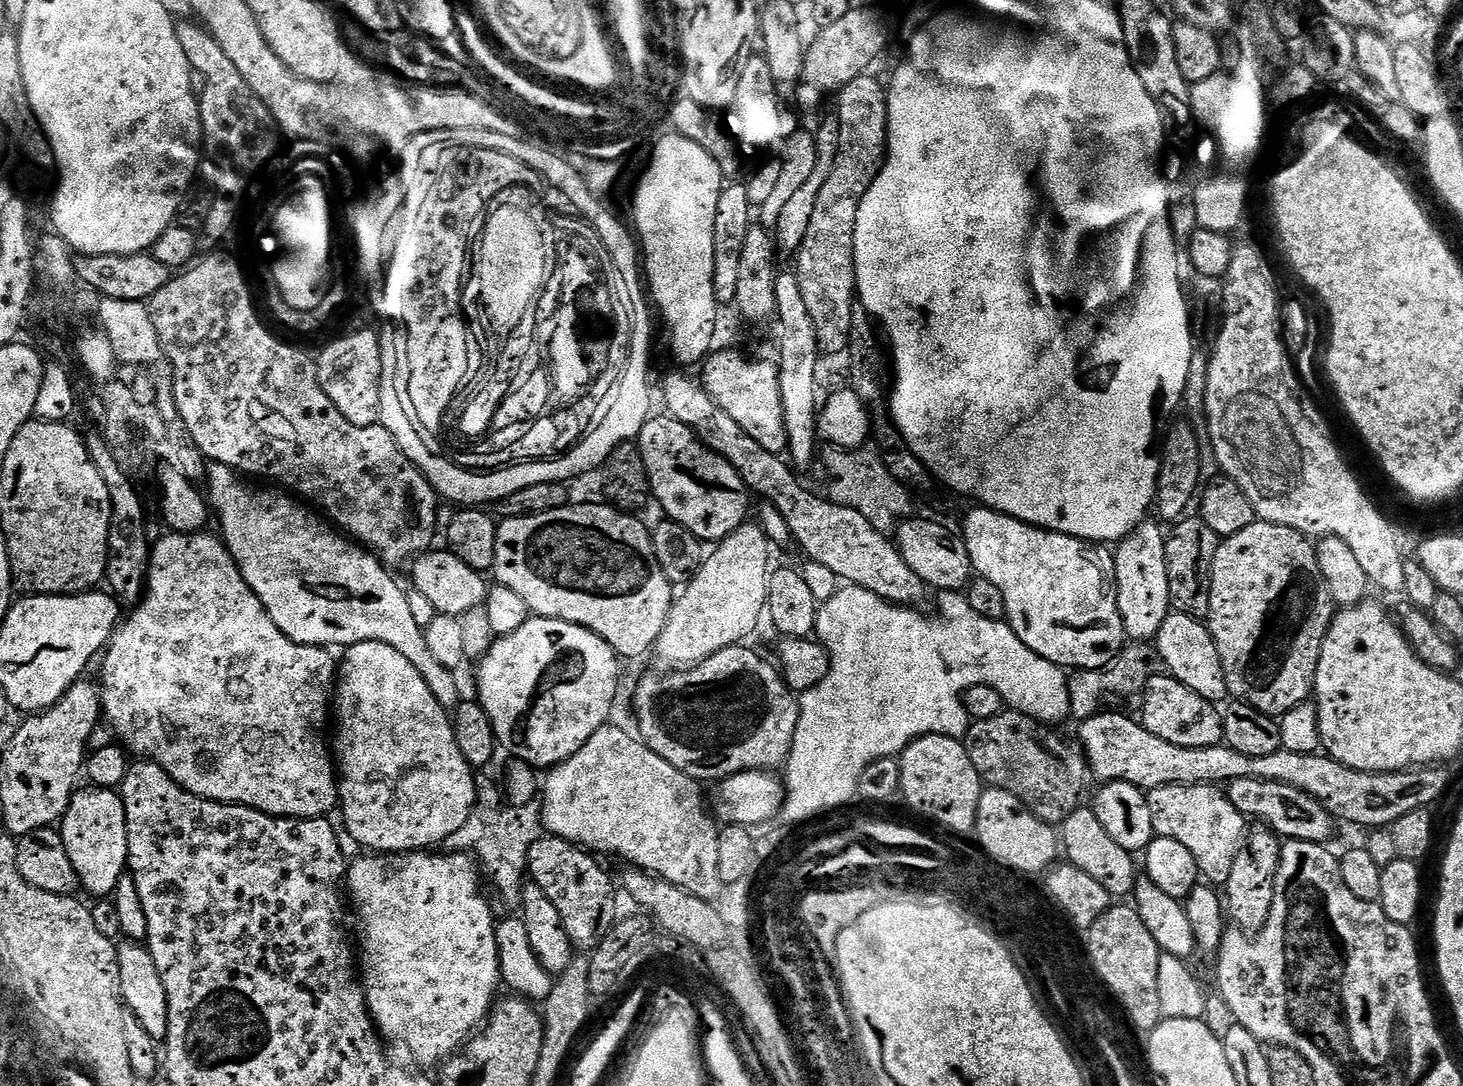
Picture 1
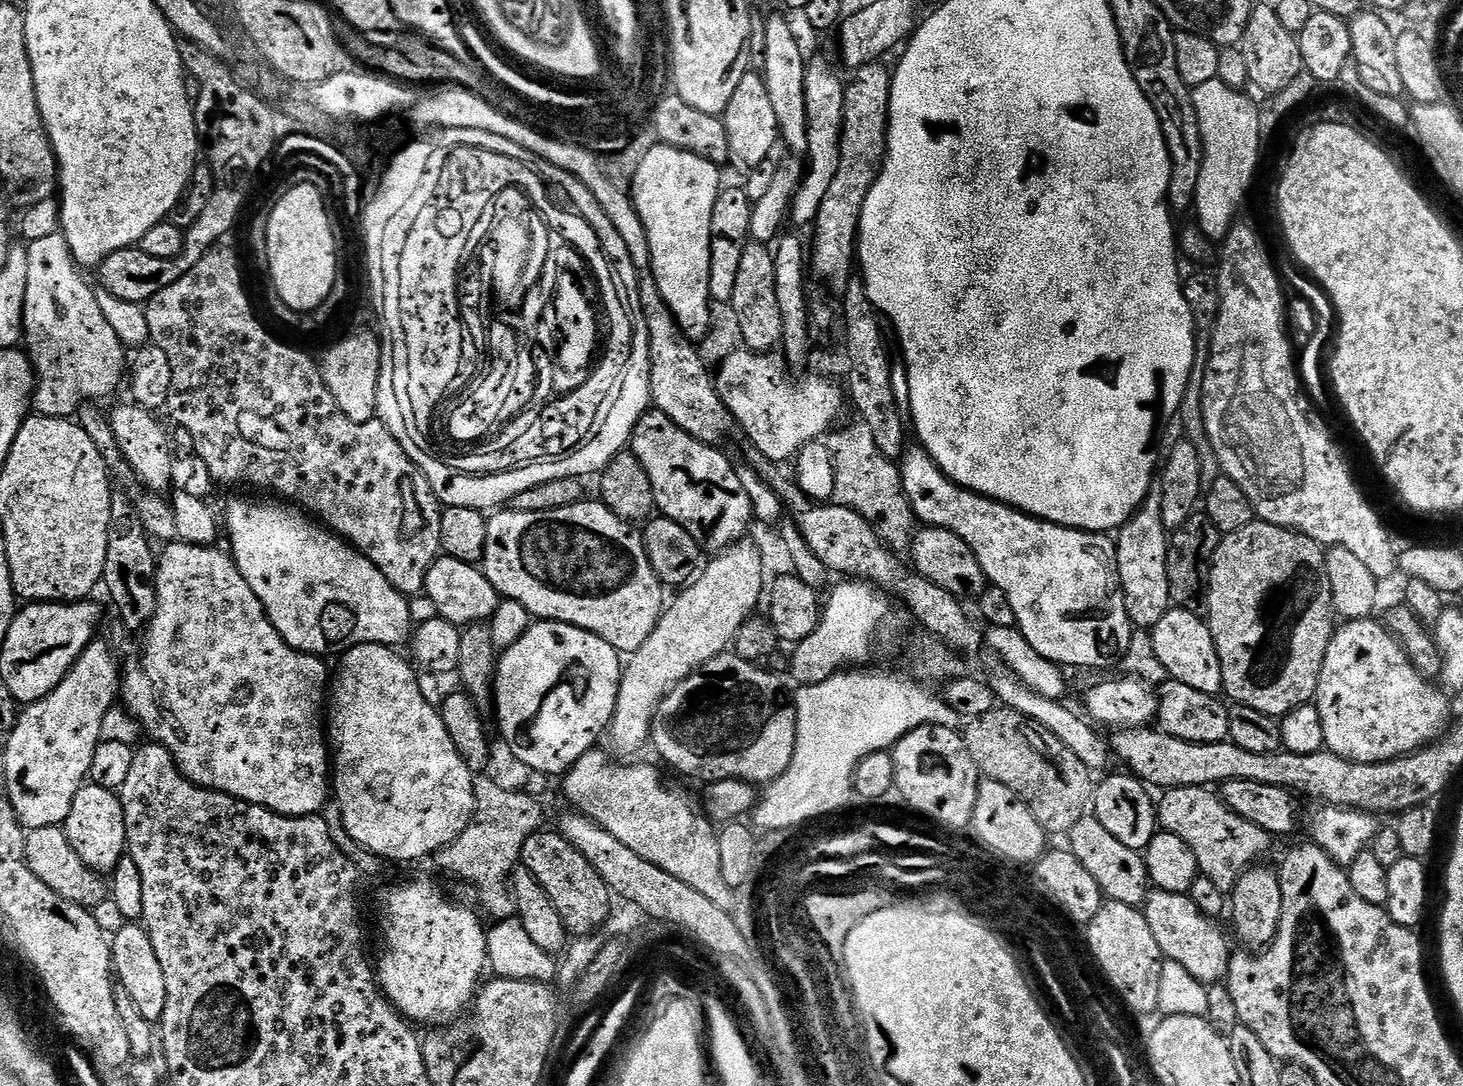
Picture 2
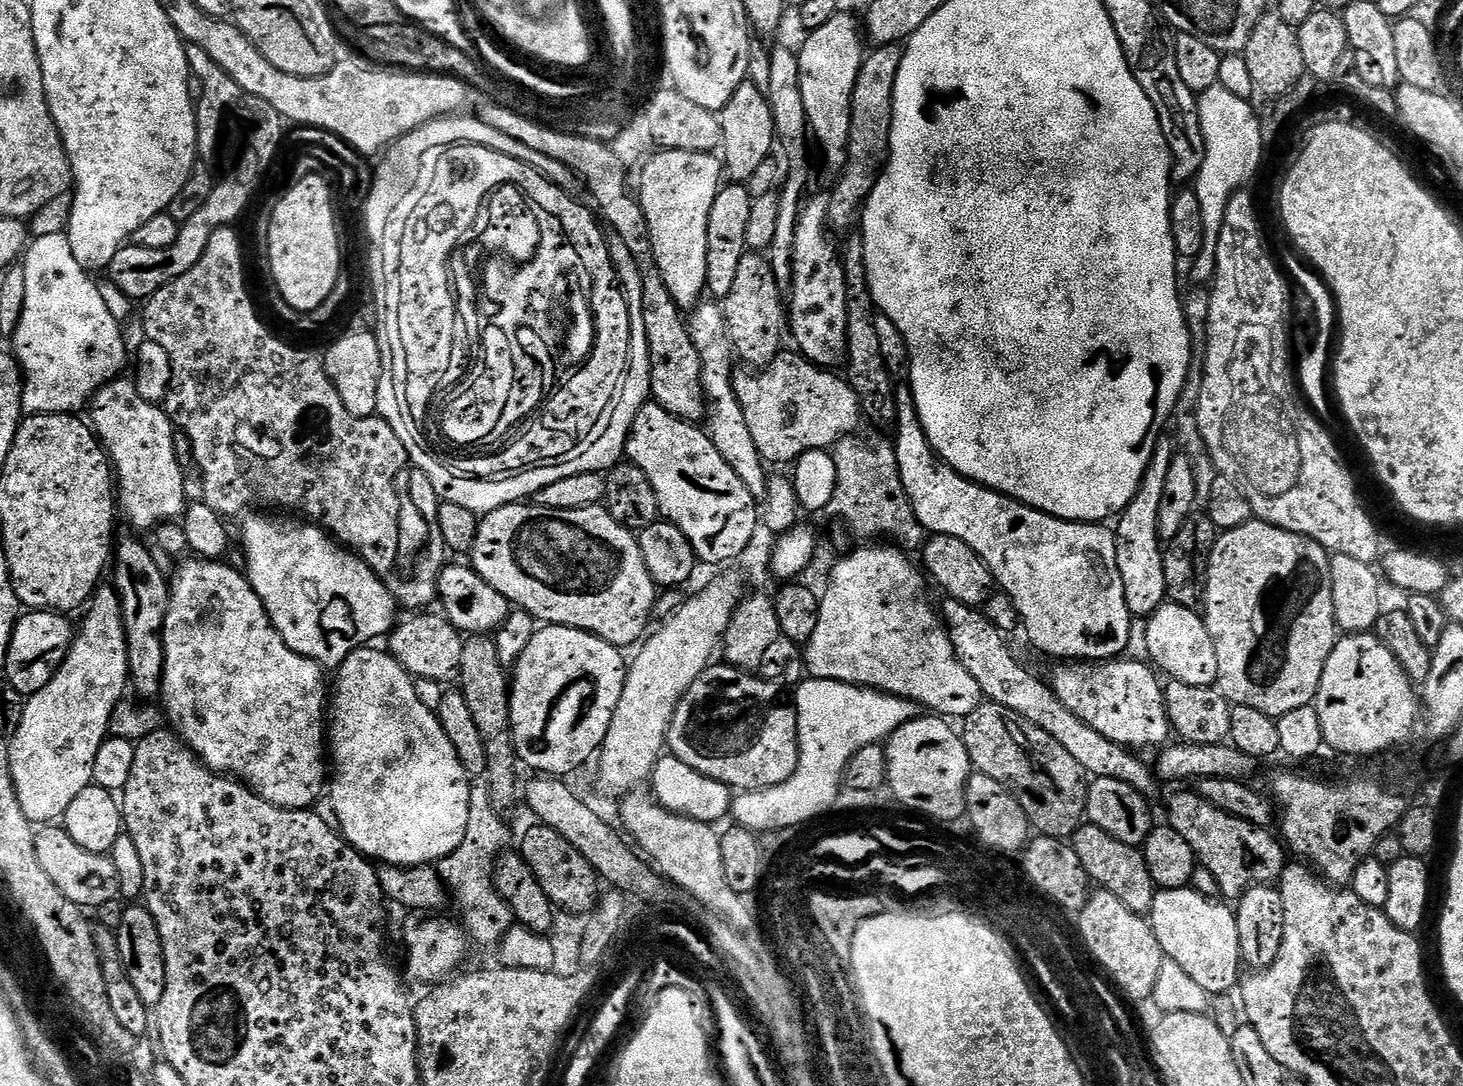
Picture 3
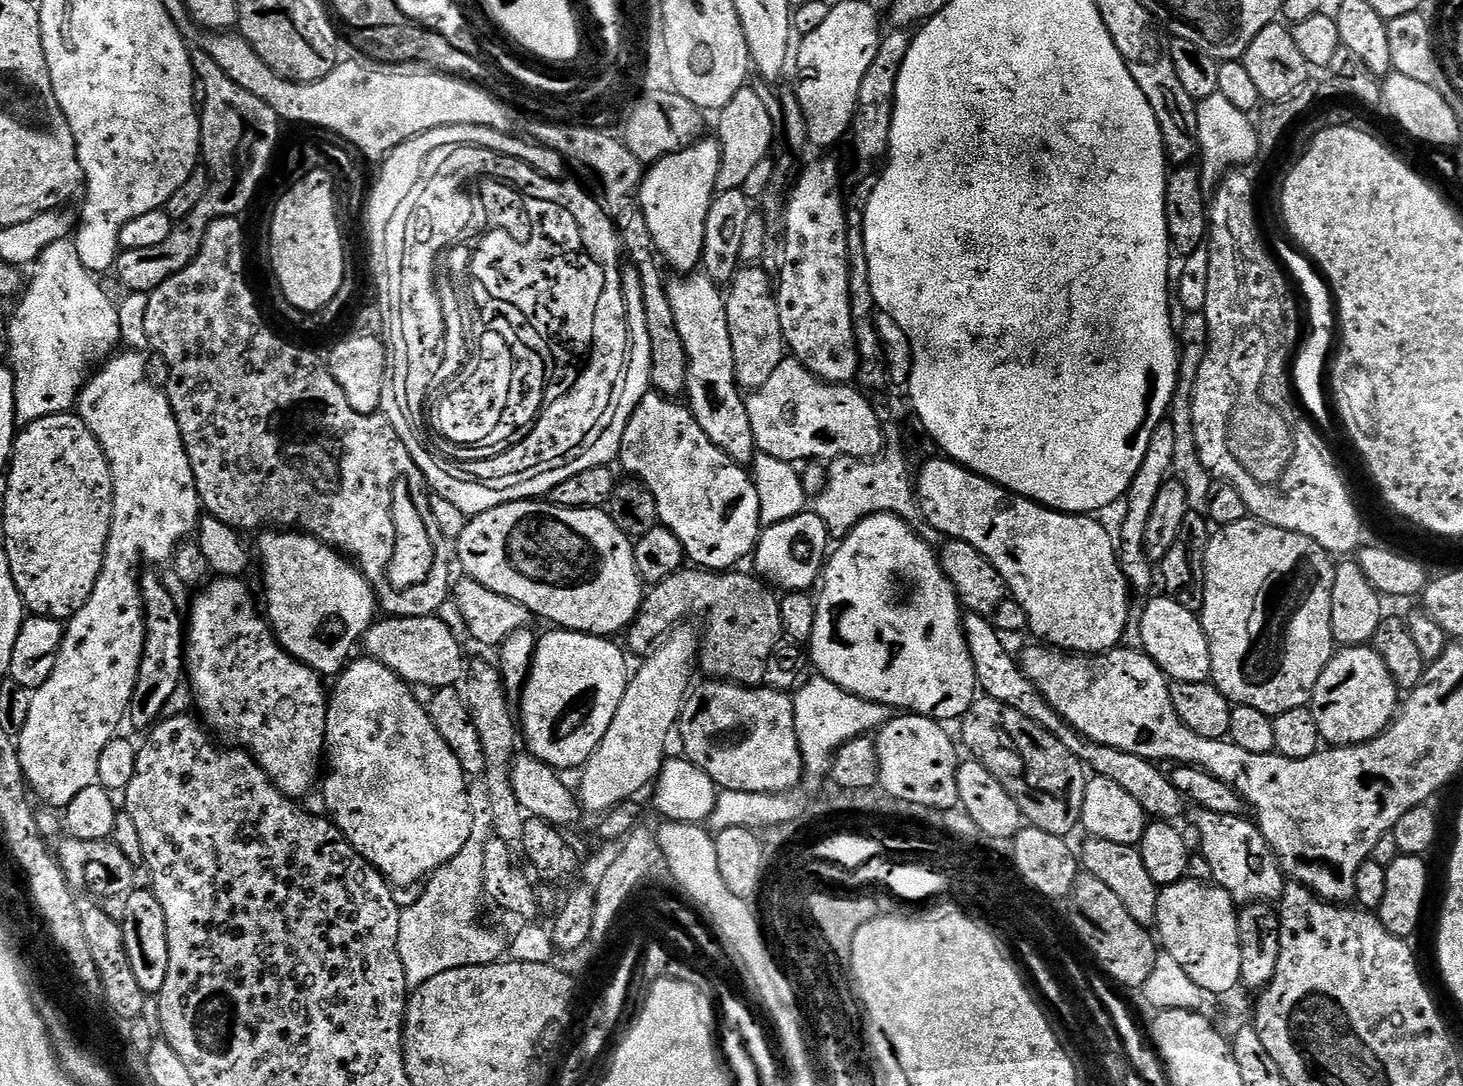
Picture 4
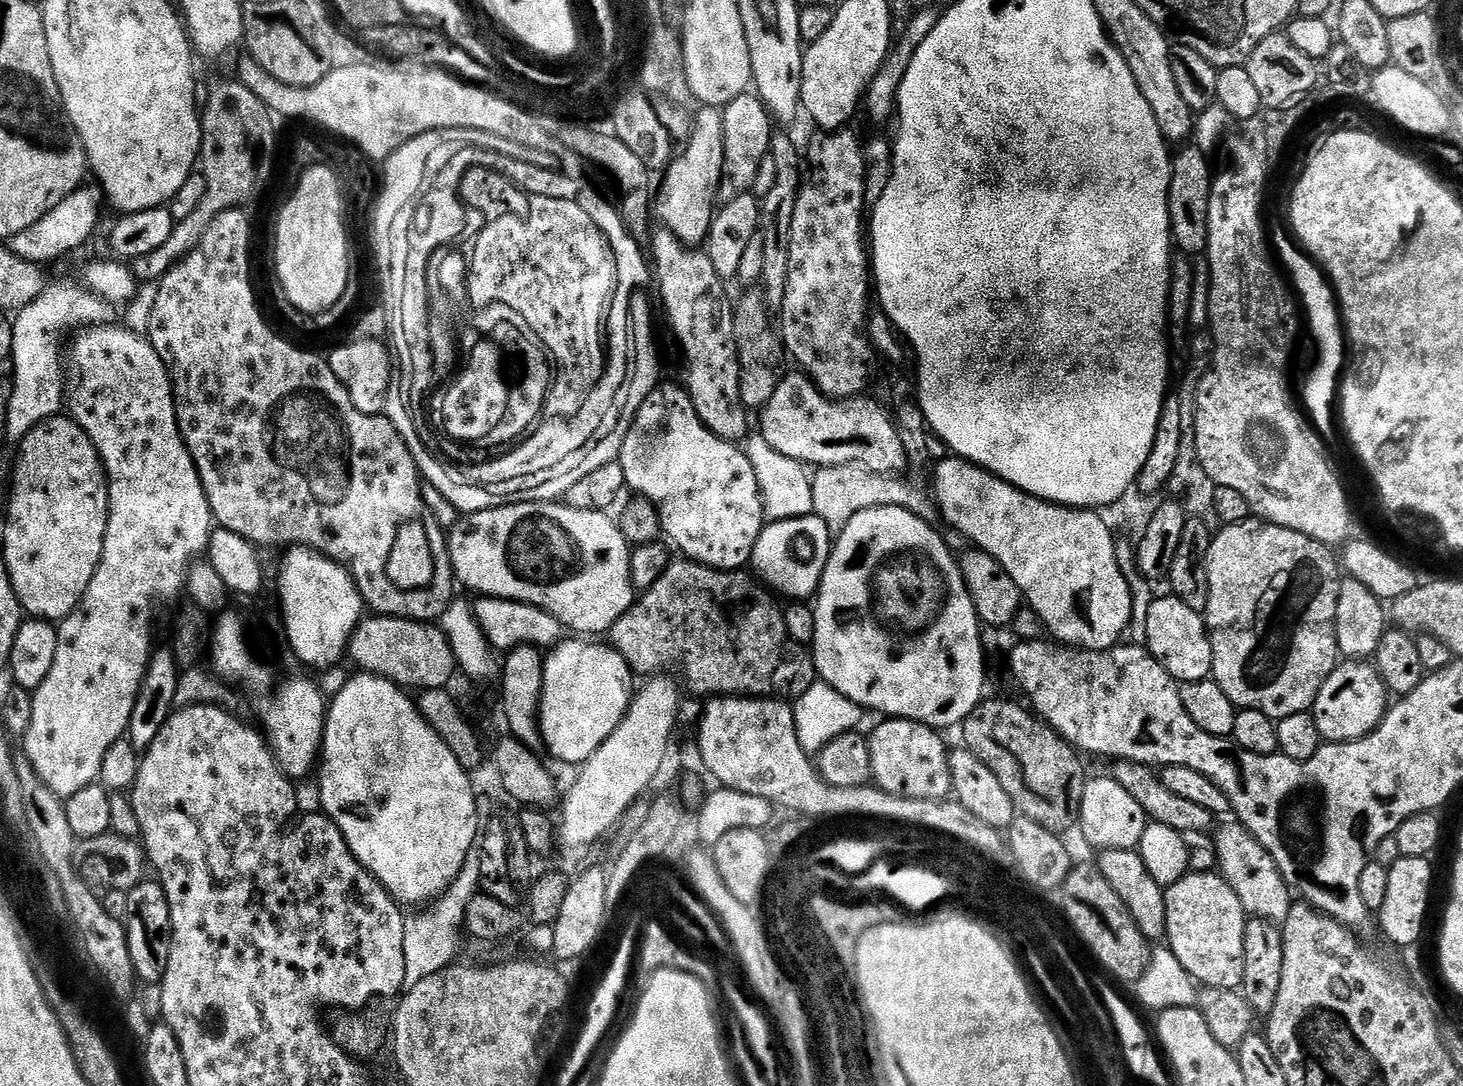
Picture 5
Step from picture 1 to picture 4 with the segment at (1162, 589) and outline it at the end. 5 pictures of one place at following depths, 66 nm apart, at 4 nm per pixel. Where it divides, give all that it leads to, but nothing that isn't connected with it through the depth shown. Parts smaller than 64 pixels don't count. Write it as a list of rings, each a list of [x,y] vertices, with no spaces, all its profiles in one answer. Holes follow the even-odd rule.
[[[1166,418],[1160,423],[1158,430],[1154,430],[1154,438],[1150,438],[1150,446],[1146,448],[1146,458],[1142,458],[1142,466],[1138,468],[1138,474],[1134,476],[1132,485],[1128,487],[1126,499],[1129,510],[1118,539],[1118,555],[1120,557],[1120,569],[1127,578],[1128,587],[1133,593],[1148,592],[1152,588],[1154,564],[1153,561],[1149,560],[1146,551],[1147,526],[1154,510],[1154,502],[1158,502],[1158,494],[1173,475],[1172,463],[1176,460],[1176,445],[1178,445],[1178,439],[1175,426],[1171,419]]]

